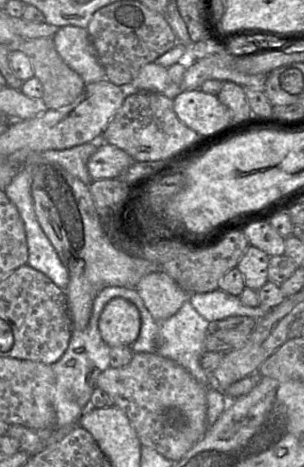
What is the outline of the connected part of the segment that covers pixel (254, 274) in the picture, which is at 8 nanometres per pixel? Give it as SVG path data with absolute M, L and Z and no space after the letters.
M249 245L236 266L243 274L246 287L258 291L268 281L269 259L267 253Z

